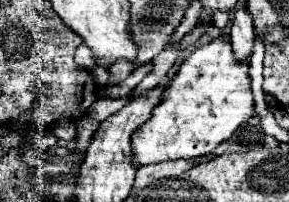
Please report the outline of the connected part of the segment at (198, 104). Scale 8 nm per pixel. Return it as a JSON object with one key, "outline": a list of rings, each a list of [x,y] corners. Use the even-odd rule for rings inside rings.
{"outline":[[[214,39],[198,47],[172,77],[160,105],[152,117],[132,135],[134,167],[154,165],[162,161],[194,159],[212,153],[212,145],[228,141],[232,133],[254,115],[248,65],[234,61],[232,45]]]}

